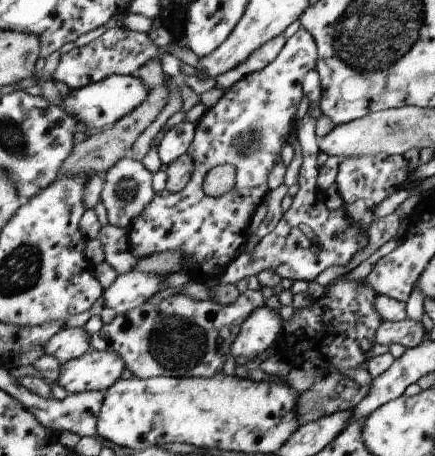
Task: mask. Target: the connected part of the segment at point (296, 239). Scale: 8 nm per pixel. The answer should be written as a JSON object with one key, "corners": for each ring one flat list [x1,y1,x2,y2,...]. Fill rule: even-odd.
{"corners":[[303,117,298,123,296,134,303,152,303,163,297,178,299,191,274,230,271,230,270,234,266,234,264,238,260,238,252,253,243,251,228,264,225,273,220,278,221,283,240,282,244,278,257,276,262,270,273,270,281,278,292,281,319,281,326,268,336,266,336,264,346,266,358,252,362,252,370,244,369,232,362,230,341,206,338,209,330,209,326,206,322,195,315,188,315,184,318,184,318,174,320,174,318,154,321,152,319,137,316,136,316,118]]}

